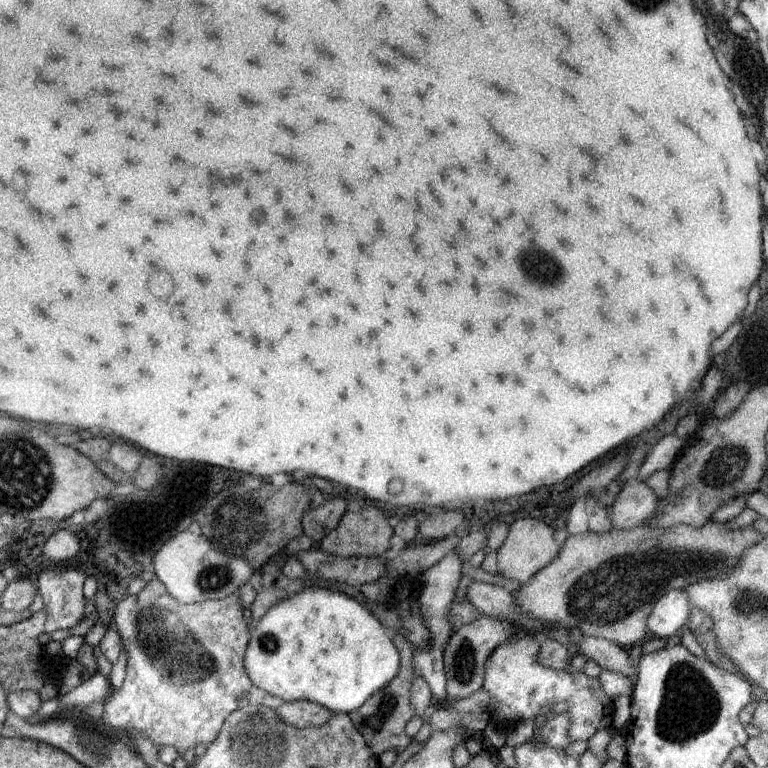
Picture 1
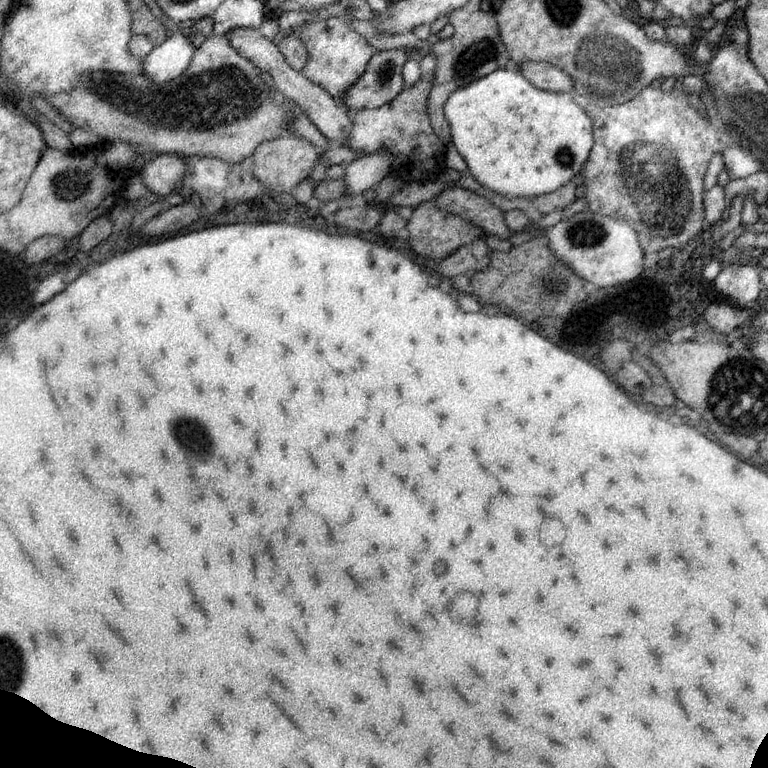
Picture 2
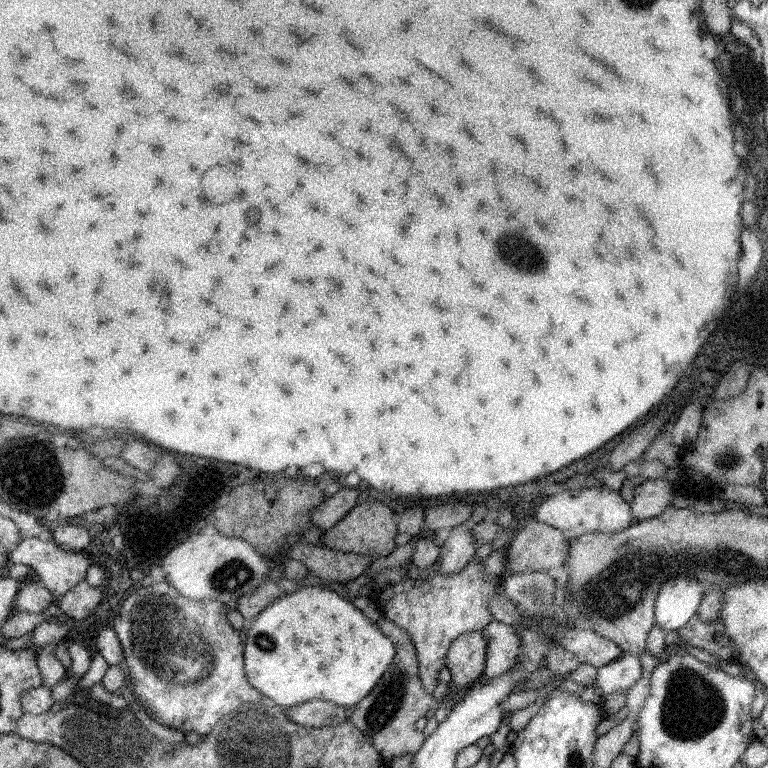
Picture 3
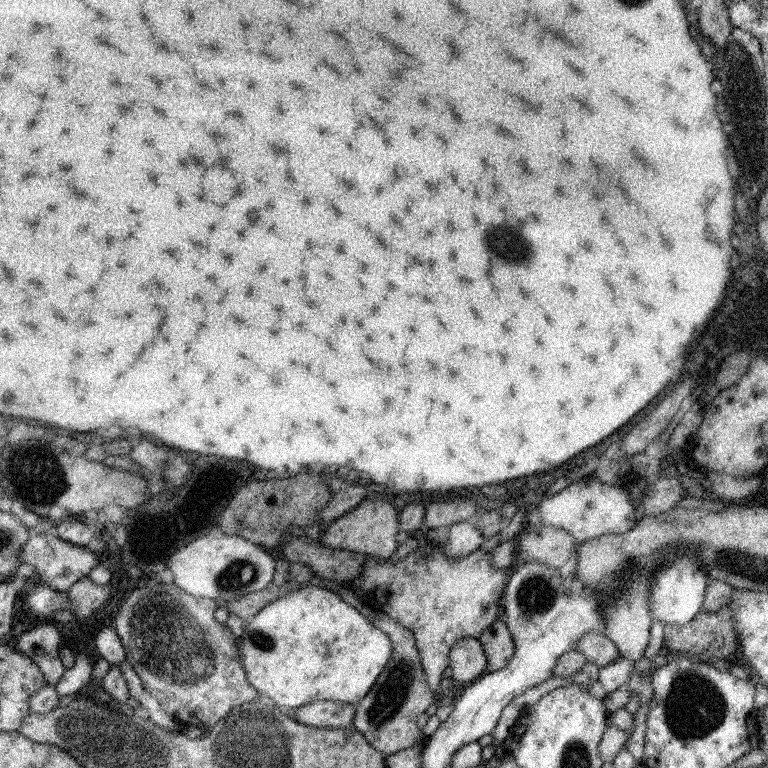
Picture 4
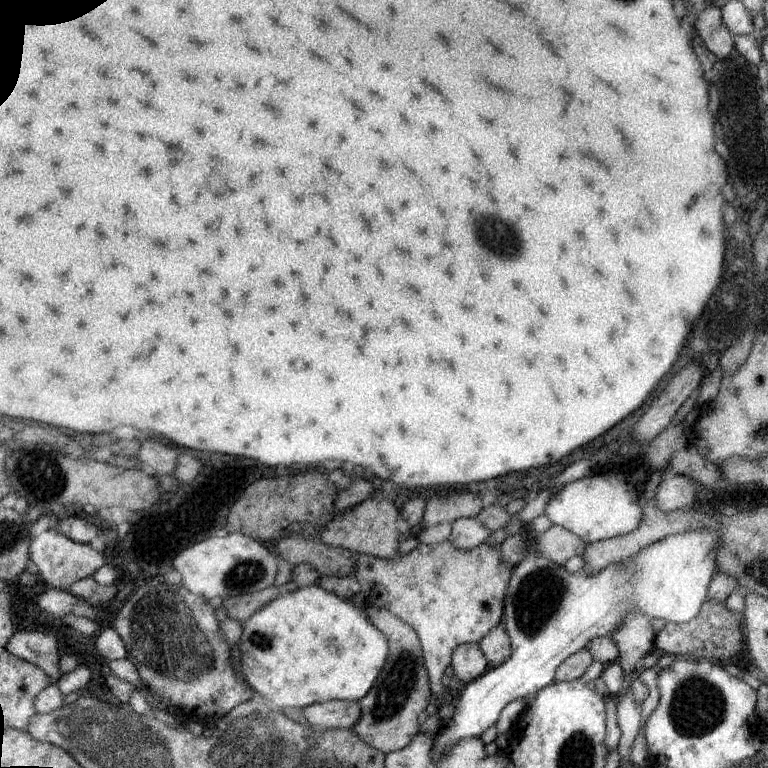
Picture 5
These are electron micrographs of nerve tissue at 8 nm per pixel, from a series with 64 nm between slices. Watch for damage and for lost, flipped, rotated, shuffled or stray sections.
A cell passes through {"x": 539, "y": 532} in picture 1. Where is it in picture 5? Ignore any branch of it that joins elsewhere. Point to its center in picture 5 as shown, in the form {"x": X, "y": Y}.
{"x": 558, "y": 545}

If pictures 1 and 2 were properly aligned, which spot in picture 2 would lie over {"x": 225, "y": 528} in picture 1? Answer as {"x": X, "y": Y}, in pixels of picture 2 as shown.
{"x": 567, "y": 280}

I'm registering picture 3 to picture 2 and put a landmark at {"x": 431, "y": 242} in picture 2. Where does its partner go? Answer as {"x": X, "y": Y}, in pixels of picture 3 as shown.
{"x": 366, "y": 520}

